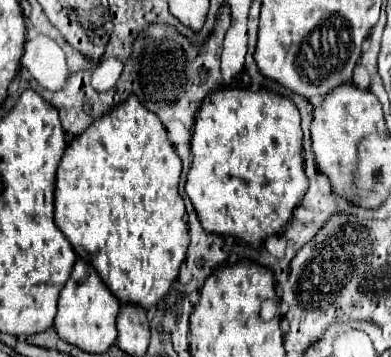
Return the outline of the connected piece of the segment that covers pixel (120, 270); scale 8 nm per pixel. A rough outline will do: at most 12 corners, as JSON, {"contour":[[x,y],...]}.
{"contour":[[134,93],[62,155],[54,221],[120,301],[188,249],[180,157]]}

